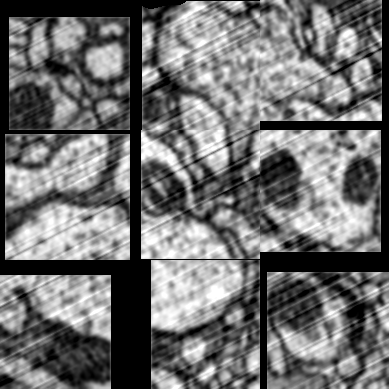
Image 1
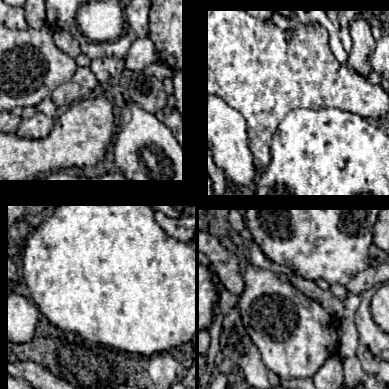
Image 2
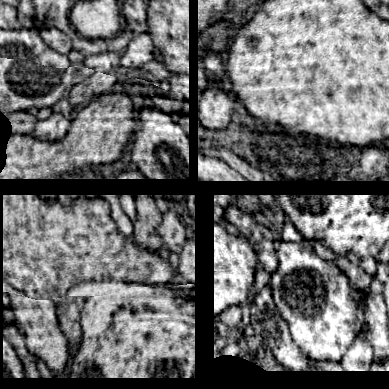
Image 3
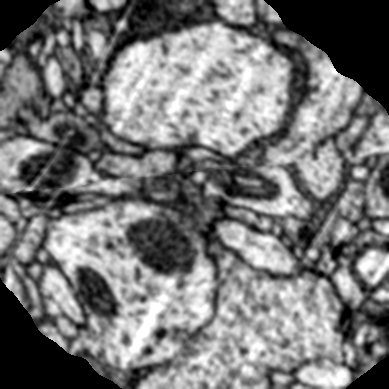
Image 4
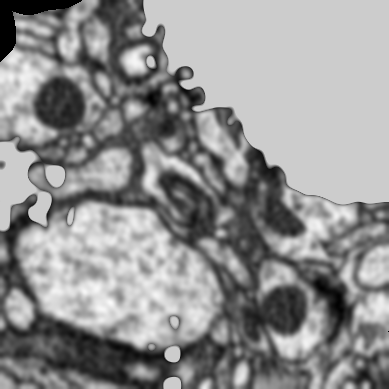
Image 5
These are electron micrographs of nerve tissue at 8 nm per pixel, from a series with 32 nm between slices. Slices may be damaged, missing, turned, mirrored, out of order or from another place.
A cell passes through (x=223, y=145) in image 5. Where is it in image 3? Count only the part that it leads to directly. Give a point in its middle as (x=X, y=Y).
(x=35, y=315)

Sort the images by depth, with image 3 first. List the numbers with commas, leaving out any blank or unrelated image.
3, 2, 1, 4, 5

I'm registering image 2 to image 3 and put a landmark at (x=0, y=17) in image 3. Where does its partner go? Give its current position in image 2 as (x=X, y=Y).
(x=8, y=20)

